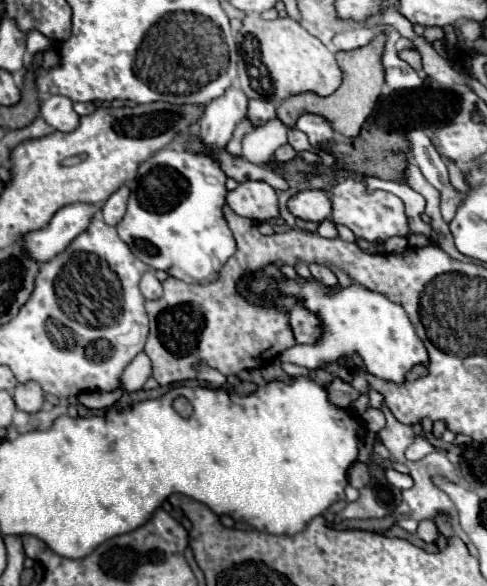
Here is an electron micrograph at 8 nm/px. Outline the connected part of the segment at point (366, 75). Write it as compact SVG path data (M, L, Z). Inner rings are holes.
M377 34L367 46L361 46L361 48L355 48L349 52L337 52L337 64L343 70L343 84L333 92L333 96L327 96L327 98L319 98L313 94L291 96L289 100L285 100L285 104L279 106L277 118L287 128L293 128L301 114L323 116L335 132L339 132L347 138L355 138L359 134L363 122L367 120L367 116L373 112L375 102L385 84L385 72L383 72L383 64L381 64L381 52L383 52L385 40L387 40L385 34Z

